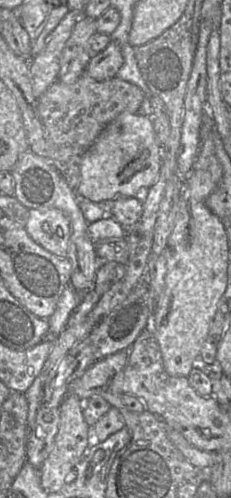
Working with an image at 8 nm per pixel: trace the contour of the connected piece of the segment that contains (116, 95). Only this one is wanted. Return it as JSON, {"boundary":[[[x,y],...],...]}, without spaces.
{"boundary":[[[86,73],[72,84],[57,79],[40,96],[38,114],[49,144],[49,160],[72,189],[79,183],[82,156],[101,131],[119,114],[137,113],[144,97],[138,86],[116,76],[97,81]]]}

